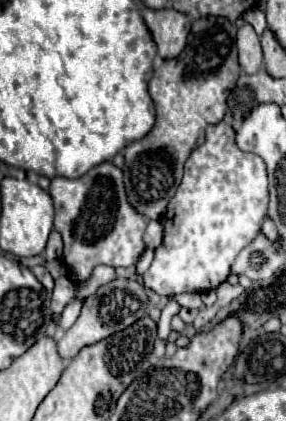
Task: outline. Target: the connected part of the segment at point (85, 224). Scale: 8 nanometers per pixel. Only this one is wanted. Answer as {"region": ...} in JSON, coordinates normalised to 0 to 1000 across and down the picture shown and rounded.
{"region":[[[367,382],[276,425],[192,420],[178,425],[171,458],[192,482],[192,544],[220,558],[220,577],[227,577],[220,620],[227,629],[241,629],[241,644],[262,658],[262,667],[297,667],[318,653],[325,634],[353,625],[388,634],[451,634],[479,625],[479,615],[507,596],[500,549],[514,525],[465,492],[451,492],[430,444],[430,406],[416,397],[402,397],[388,382]]]}

